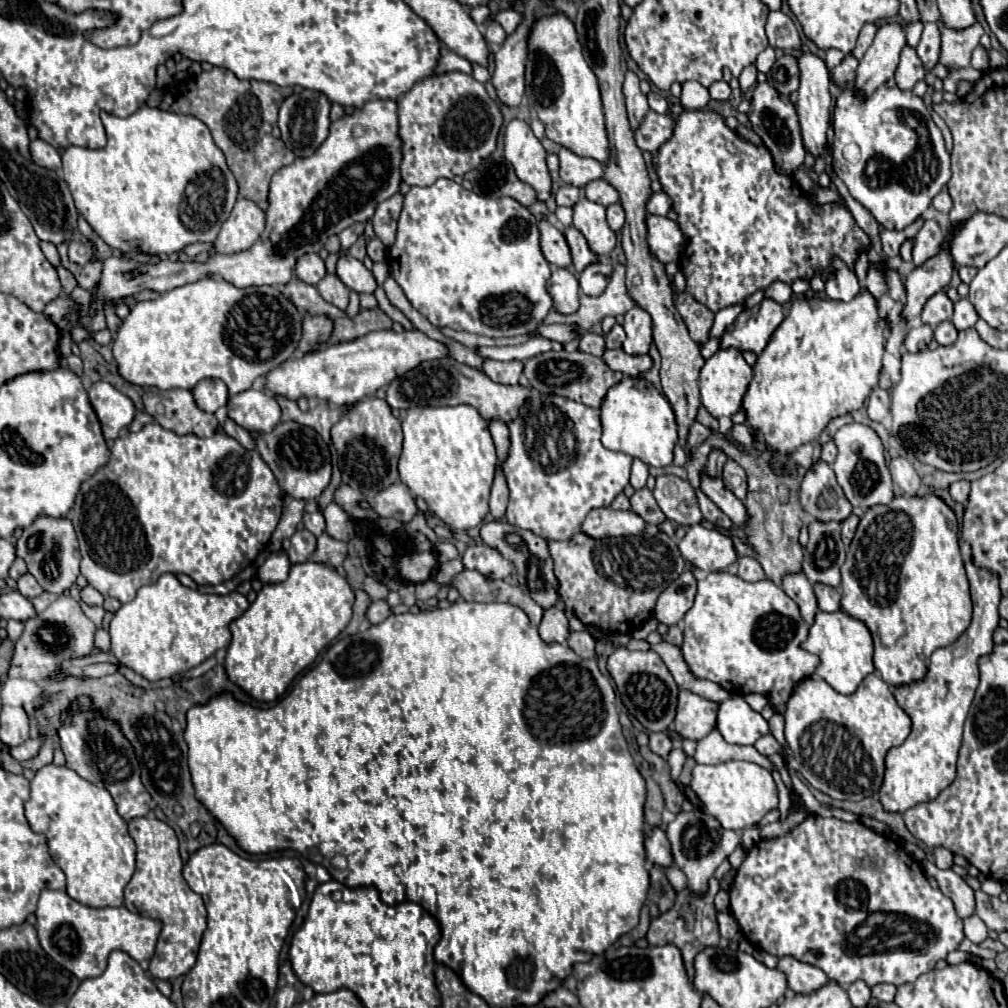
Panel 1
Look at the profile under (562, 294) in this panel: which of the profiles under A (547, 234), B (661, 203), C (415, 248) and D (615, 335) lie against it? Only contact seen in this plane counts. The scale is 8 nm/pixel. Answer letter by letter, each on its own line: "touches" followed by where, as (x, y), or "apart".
A: touches (561, 267)
B: apart
C: touches (548, 291)
D: apart

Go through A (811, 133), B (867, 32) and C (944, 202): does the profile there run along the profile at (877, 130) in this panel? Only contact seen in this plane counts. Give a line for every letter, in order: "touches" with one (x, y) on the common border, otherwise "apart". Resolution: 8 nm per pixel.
A: touches (830, 116)
B: apart
C: touches (936, 195)

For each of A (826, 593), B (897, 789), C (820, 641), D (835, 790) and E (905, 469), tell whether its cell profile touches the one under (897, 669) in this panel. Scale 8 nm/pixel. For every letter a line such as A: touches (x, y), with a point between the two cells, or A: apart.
A: touches (840, 598)
B: touches (954, 640)
C: touches (869, 632)
D: touches (883, 679)
E: touches (909, 495)

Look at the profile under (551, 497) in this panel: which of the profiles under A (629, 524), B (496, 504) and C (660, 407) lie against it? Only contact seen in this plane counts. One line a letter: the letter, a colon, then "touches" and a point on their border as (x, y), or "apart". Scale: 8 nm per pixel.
A: touches (589, 511)
B: touches (508, 490)
C: touches (604, 445)

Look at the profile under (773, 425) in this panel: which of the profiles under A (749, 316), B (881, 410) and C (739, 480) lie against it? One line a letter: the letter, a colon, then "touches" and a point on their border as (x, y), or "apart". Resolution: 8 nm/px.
A: touches (771, 335)
B: touches (869, 395)
C: apart

